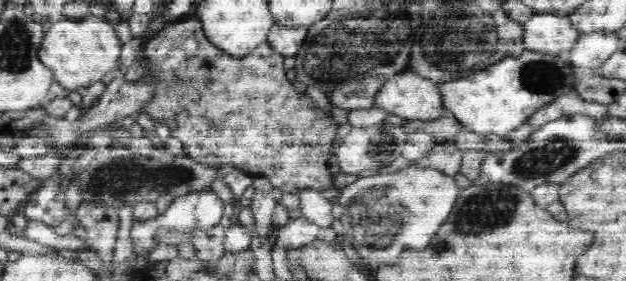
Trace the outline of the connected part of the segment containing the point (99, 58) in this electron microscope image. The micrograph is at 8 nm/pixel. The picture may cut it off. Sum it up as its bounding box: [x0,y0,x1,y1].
[39,16,122,88]

